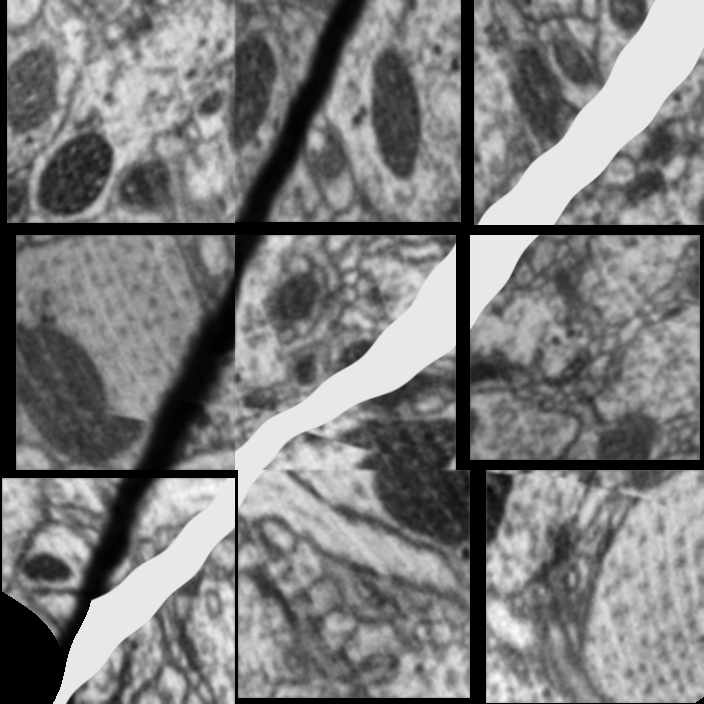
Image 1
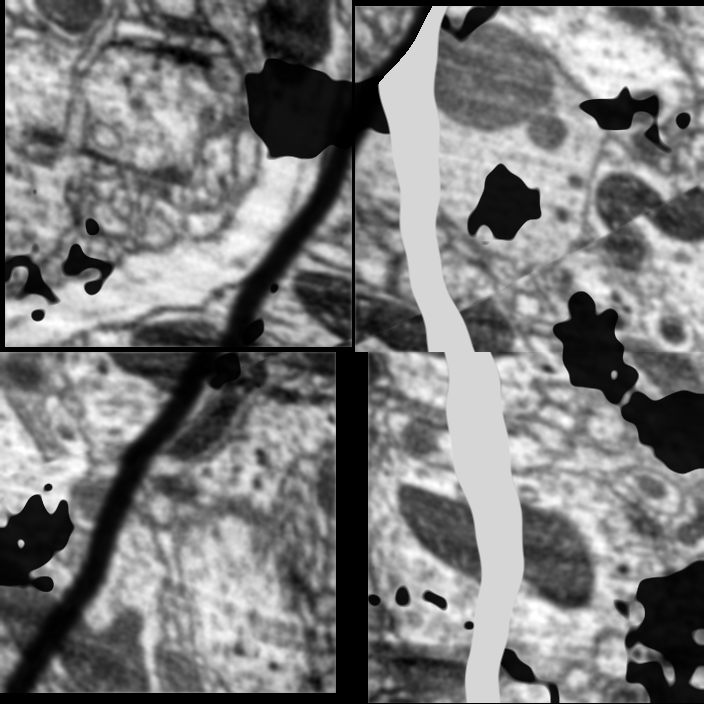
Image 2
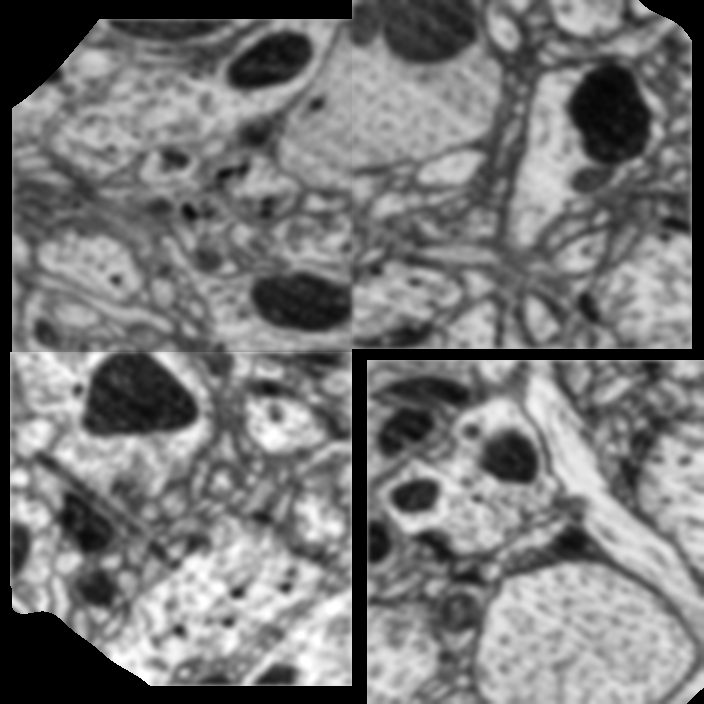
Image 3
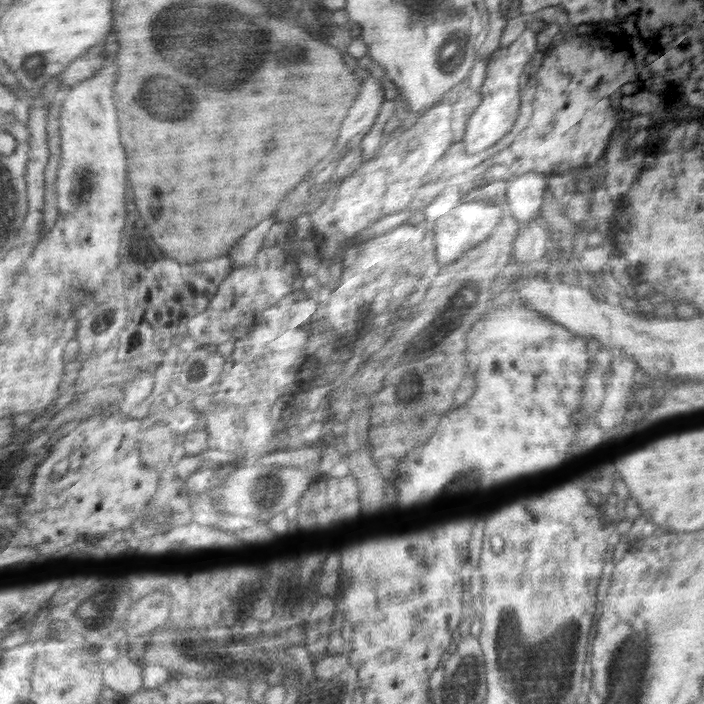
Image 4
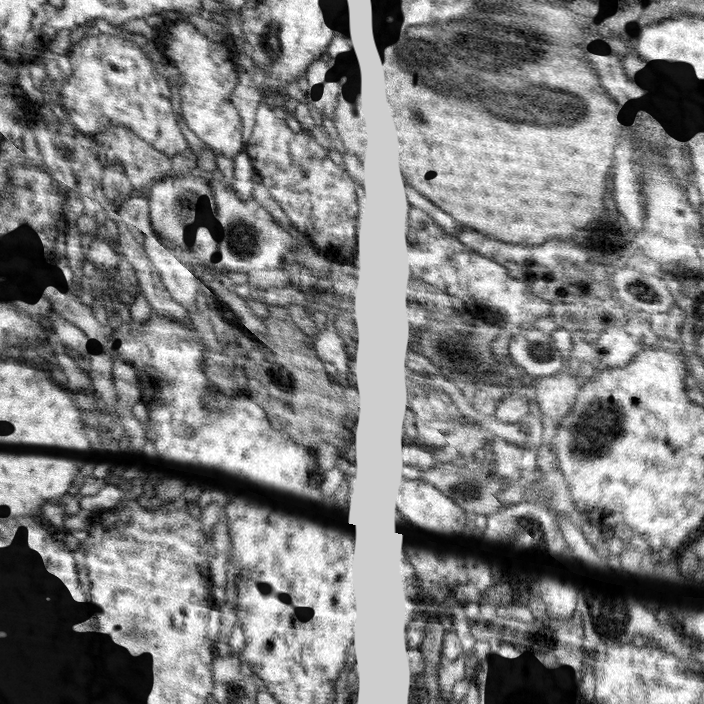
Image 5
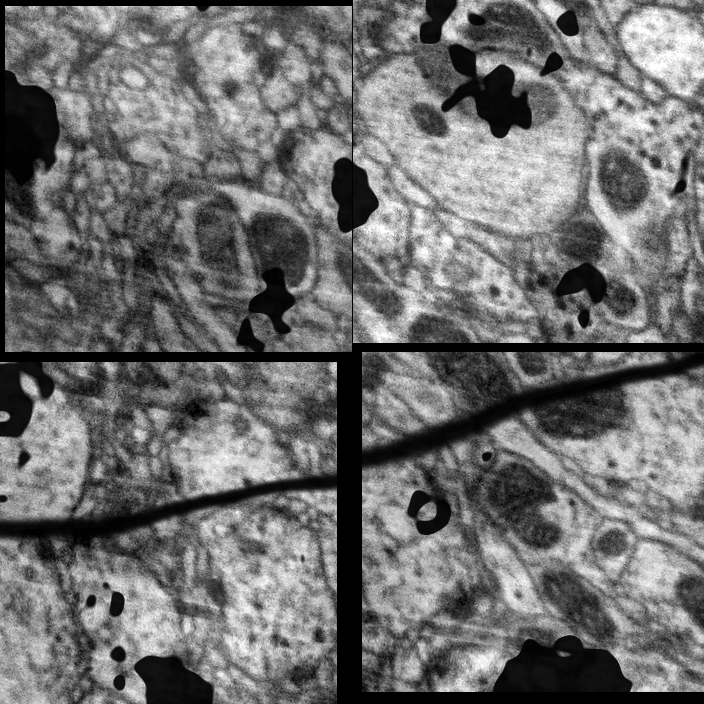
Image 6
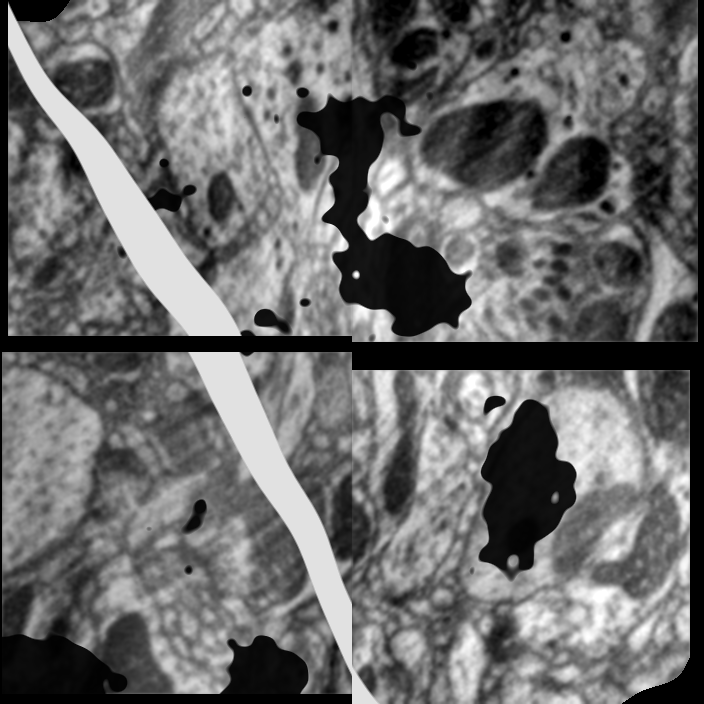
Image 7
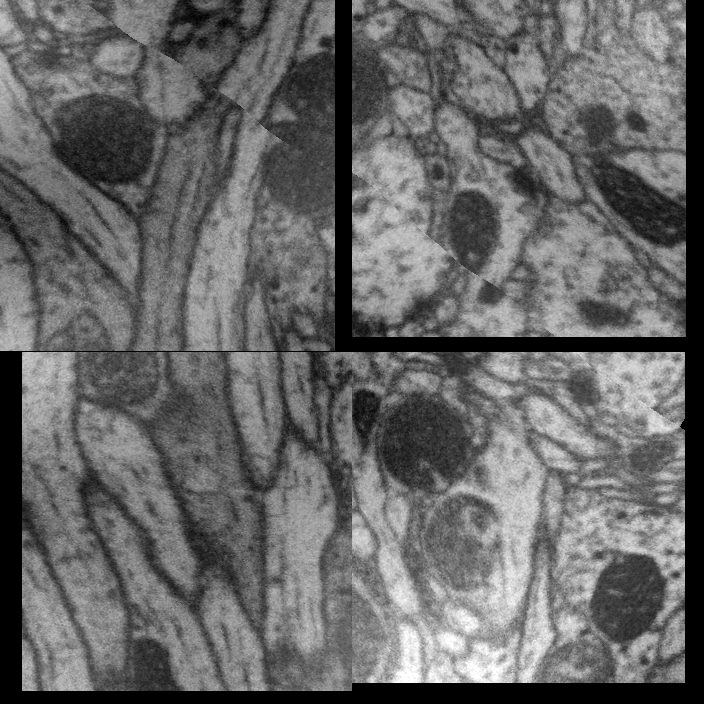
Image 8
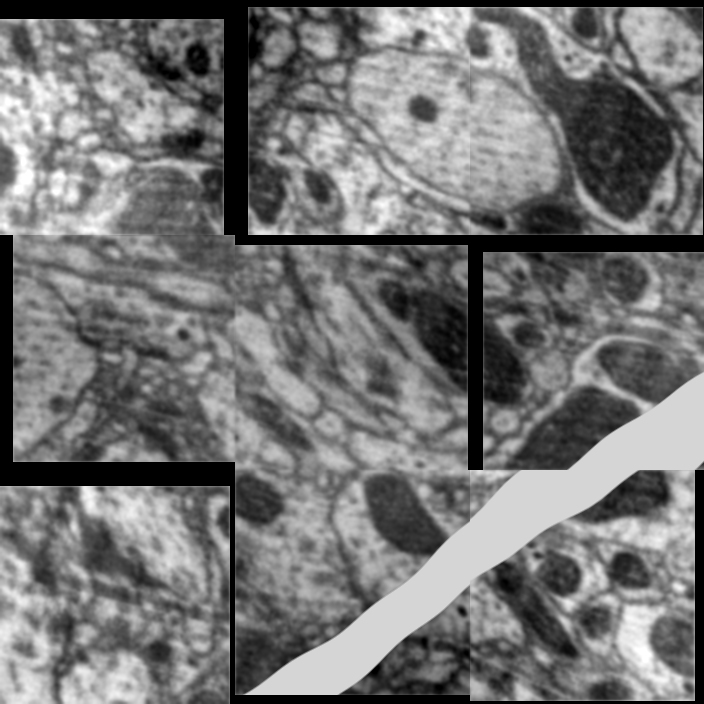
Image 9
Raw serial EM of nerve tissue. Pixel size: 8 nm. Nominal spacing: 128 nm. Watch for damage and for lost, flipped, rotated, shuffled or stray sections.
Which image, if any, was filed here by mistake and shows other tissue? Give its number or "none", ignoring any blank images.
8

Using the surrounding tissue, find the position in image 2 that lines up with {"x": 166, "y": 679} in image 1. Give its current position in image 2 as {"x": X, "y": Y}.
{"x": 180, "y": 10}

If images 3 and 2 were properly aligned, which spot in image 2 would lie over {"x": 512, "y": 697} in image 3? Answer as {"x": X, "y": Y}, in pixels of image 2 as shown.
{"x": 2, "y": 520}

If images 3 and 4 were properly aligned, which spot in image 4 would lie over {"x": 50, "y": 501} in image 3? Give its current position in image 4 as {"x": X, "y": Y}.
{"x": 200, "y": 673}

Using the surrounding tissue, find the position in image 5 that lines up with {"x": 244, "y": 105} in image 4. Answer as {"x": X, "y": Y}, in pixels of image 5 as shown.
{"x": 455, "y": 106}

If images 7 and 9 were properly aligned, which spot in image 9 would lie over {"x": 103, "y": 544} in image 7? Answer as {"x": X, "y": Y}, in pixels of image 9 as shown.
{"x": 49, "y": 268}

